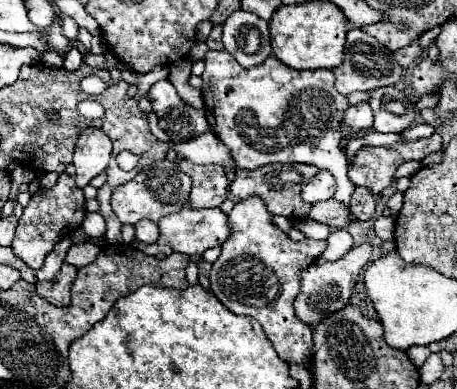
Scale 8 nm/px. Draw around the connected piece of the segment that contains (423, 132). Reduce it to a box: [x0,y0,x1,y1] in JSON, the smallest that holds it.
[403,124,435,142]

